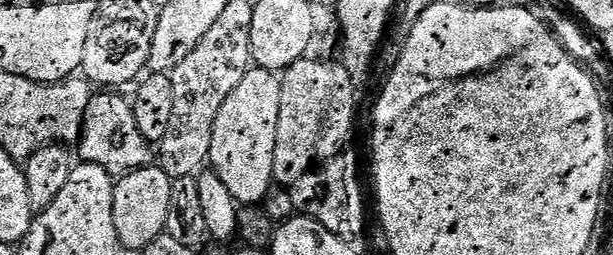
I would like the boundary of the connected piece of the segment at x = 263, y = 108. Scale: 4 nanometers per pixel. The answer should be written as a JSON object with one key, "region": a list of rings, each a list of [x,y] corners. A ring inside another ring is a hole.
{"region":[[[267,68],[251,69],[217,116],[210,161],[239,204],[257,204],[253,202],[261,201],[273,186],[275,152],[281,146],[279,121],[285,118],[285,86],[275,74]]]}

